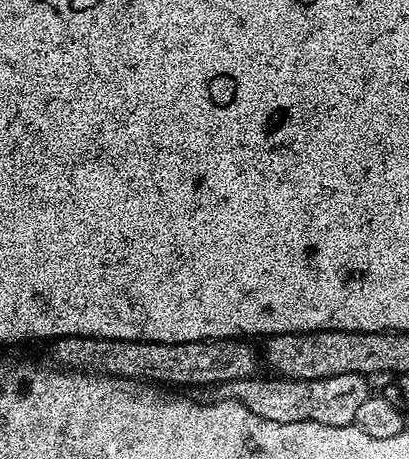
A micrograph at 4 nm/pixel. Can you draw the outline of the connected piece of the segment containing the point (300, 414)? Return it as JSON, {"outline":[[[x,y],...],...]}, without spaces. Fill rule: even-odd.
{"outline":[[[344,373],[340,377],[324,377],[312,381],[284,379],[281,377],[251,377],[249,379],[233,379],[227,383],[219,383],[213,388],[215,400],[231,399],[243,403],[256,417],[281,423],[299,423],[312,421],[320,425],[348,427],[353,424],[360,404],[372,394],[367,376],[356,373]]]}

